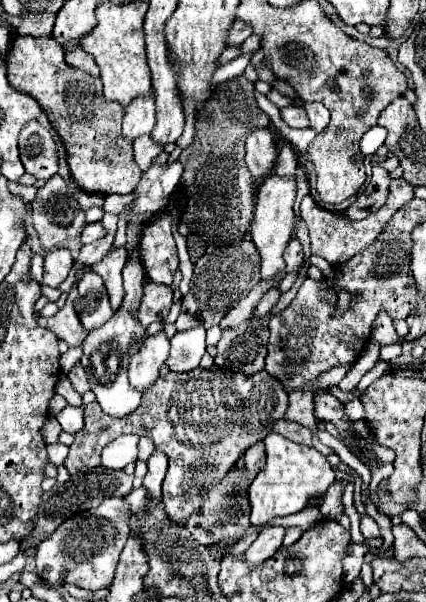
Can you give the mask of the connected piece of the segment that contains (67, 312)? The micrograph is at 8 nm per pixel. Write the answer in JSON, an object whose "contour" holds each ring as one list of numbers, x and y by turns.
{"contour":[[76,290,68,292,68,300,64,304,62,310,58,310,58,314,54,314,52,318,38,318,40,328,48,328,50,332,54,332,60,340,68,342,68,346,80,346,86,338,86,332,78,320,78,314,72,306,76,298]]}

